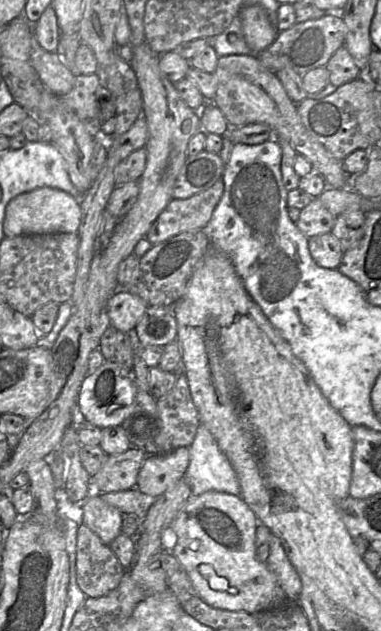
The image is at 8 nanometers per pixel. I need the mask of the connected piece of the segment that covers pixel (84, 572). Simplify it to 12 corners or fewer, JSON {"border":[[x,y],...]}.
{"border":[[85,524],[78,528],[77,583],[86,597],[115,589],[125,569]]}

